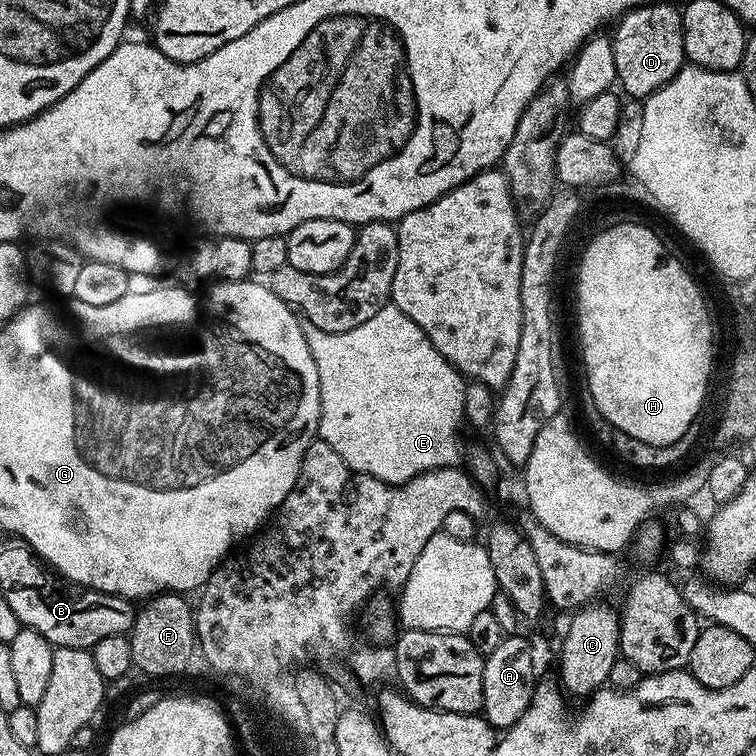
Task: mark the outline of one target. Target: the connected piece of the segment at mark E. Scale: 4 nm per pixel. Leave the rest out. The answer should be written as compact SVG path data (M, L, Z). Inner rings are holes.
M389 302L374 314L374 318L354 326L354 330L345 332L323 332L317 328L305 327L304 337L310 346L310 354L314 358L314 366L318 366L318 382L320 383L320 426L319 439L325 440L345 462L356 472L370 474L387 484L404 484L410 478L414 478L423 472L429 472L435 468L455 468L462 460L462 444L460 448L460 424L464 420L464 385L465 377L461 376L458 369L446 359L426 338L424 331L418 327L402 310Z

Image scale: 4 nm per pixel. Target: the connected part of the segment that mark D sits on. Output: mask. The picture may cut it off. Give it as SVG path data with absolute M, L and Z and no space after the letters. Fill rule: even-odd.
M641 3L639 8L632 8L615 21L616 32L611 33L612 49L614 50L614 66L619 87L624 87L632 96L648 97L674 78L686 63L684 54L684 17L679 7L672 4Z

